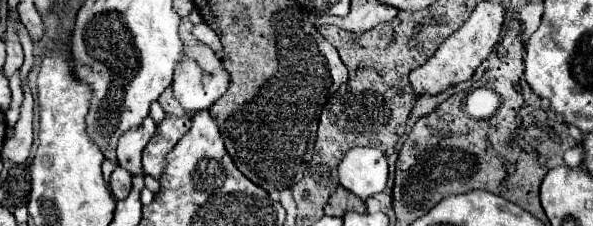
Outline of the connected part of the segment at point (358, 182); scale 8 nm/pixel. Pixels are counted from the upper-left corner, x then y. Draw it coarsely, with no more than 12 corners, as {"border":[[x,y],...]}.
{"border":[[353,147],[339,161],[339,183],[367,199],[385,189],[387,159]]}

